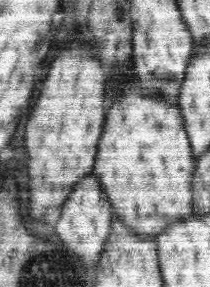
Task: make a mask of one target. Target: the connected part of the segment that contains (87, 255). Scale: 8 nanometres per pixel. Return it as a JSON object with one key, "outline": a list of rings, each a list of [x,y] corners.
{"outline":[[[87,174],[87,178],[83,182],[79,182],[79,186],[74,186],[75,190],[71,191],[71,198],[63,203],[57,220],[57,234],[65,246],[81,258],[81,262],[85,266],[93,266],[99,257],[101,257],[103,247],[106,245],[107,237],[110,236],[113,228],[113,214],[111,214],[111,204],[107,202],[107,194],[103,194],[103,188],[99,186],[99,182],[95,182],[93,174]]]}

